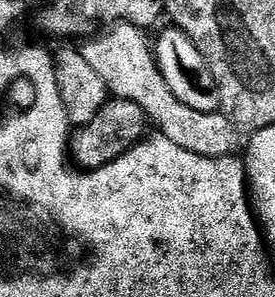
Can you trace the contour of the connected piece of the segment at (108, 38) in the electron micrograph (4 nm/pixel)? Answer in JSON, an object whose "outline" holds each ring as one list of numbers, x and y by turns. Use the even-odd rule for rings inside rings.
{"outline":[[116,20,82,42,84,45,79,52,80,58,99,74,114,98,133,101,139,105,147,113,152,126,181,149,213,158,236,154,241,135,237,128,231,125,230,119,224,112,195,111,187,107,185,102,179,101,171,93,151,45,148,45,143,35,140,28,125,20]]}

